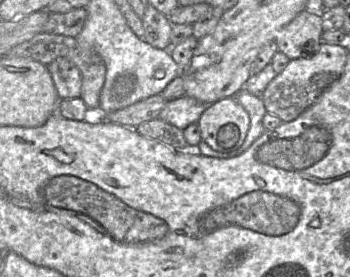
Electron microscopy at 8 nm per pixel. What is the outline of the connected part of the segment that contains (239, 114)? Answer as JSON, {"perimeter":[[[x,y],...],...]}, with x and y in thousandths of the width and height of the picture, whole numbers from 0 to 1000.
{"perimeter":[[[654,350],[600,375],[563,448],[577,505],[609,542],[663,549],[694,520],[714,426],[674,354]]]}

